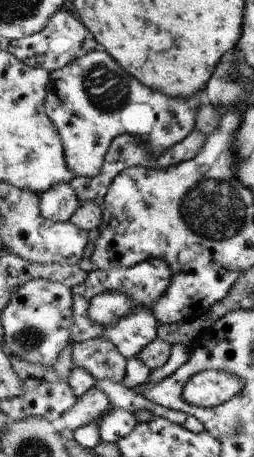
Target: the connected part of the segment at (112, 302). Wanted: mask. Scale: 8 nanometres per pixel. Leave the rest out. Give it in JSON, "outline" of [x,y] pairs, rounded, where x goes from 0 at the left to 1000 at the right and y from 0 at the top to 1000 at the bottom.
{"outline":[[[406,643],[354,663],[354,694],[402,713],[433,716],[516,689],[512,648],[488,643]]]}

